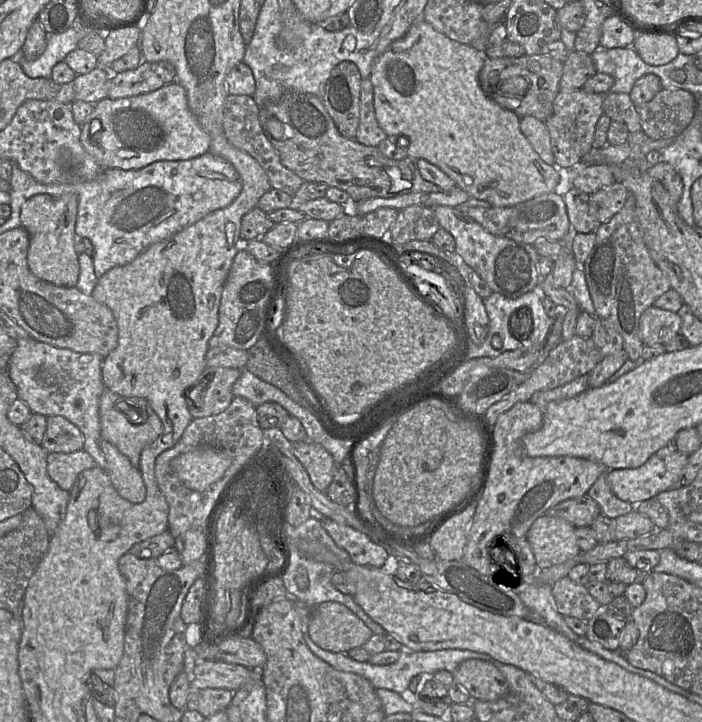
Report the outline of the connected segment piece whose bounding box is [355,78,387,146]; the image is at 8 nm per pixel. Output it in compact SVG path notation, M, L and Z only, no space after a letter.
M369 78L362 79L360 94L360 119L355 139L366 146L378 146L387 138L379 126L374 109L374 89Z

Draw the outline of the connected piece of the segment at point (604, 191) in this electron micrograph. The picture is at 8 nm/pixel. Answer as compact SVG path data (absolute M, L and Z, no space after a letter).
M615 181L590 195L589 215L599 224L610 221L623 208L628 195L628 190Z

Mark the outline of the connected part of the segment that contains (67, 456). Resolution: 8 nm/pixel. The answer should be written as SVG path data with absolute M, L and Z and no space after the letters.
M85 450L73 453L48 453L47 455L49 477L66 491L72 489L82 471L95 466L95 460Z

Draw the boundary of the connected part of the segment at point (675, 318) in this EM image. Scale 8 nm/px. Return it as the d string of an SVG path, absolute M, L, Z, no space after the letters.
M652 305L640 317L642 343L646 346L664 346L680 334L681 323L679 313Z

